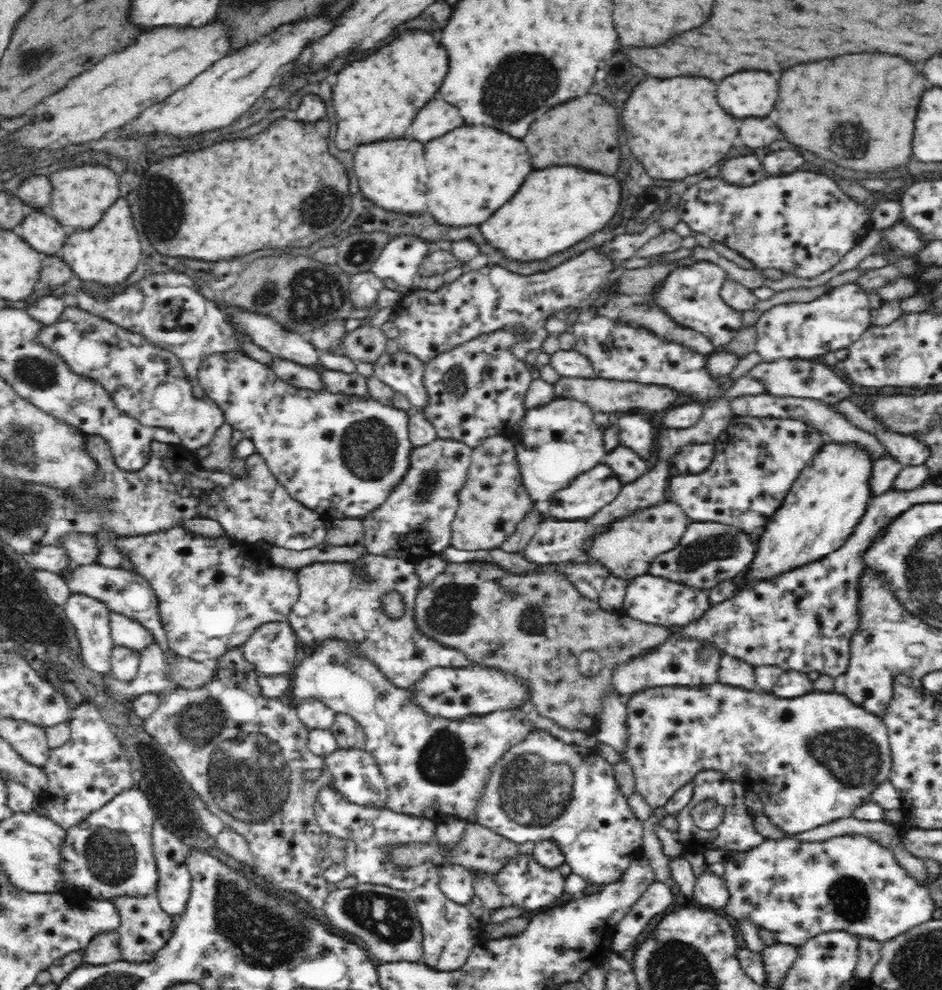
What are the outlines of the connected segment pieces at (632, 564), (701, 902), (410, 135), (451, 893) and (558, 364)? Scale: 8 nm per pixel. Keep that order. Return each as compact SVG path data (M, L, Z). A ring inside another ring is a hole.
M667 500L664 504L652 506L644 512L628 516L610 526L606 534L602 534L591 551L593 556L600 558L601 564L610 575L626 582L650 573L652 564L662 552L672 550L680 542L689 518L674 501Z
M709 870L698 876L692 896L699 906L722 912L730 902L730 891L722 877Z
M432 100L426 108L422 108L418 112L416 120L412 122L412 126L408 128L404 138L426 144L430 140L444 136L446 132L450 132L458 126L464 126L462 118L458 116L458 110L440 100Z
M460 863L442 865L440 887L448 898L460 904L467 904L475 897L477 881L478 877L470 867Z
M576 349L558 350L551 354L550 365L561 376L569 379L596 378L596 372L592 370L590 360Z

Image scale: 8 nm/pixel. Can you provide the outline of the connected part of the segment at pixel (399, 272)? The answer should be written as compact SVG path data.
M408 236L390 240L380 251L378 258L370 263L369 271L381 281L396 281L397 289L406 294L408 290L413 290L418 263L428 248L427 242L424 242Z

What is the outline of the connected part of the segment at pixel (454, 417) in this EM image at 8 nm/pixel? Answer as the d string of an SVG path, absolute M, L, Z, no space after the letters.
M508 324L479 332L425 363L424 385L432 400L424 413L439 437L452 437L472 448L489 436L511 432L526 414L526 394L533 381L525 359L520 360L514 350L532 336L534 331L524 324Z

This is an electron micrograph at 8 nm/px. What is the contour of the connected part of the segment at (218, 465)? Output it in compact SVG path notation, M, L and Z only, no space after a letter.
M224 421L214 431L210 441L211 452L203 460L199 460L202 468L229 474L233 478L248 478L248 463L246 457L236 455L234 448L230 447L233 426Z

